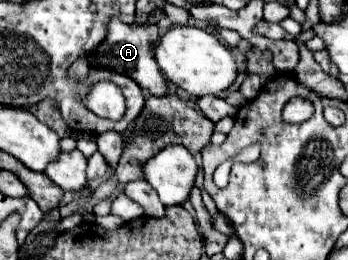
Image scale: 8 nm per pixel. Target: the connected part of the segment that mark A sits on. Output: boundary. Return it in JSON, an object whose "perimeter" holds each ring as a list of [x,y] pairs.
{"perimeter":[[[110,17],[106,39],[92,53],[86,53],[84,57],[78,57],[70,65],[68,77],[72,77],[76,83],[84,83],[84,79],[88,77],[88,73],[92,69],[108,69],[108,71],[116,71],[116,73],[132,77],[142,89],[148,89],[152,95],[160,97],[160,95],[166,93],[166,81],[164,81],[164,75],[160,73],[160,69],[156,65],[154,51],[150,47],[152,41],[158,41],[158,29],[156,29],[156,25],[134,27],[134,25],[122,23],[116,17]]]}

